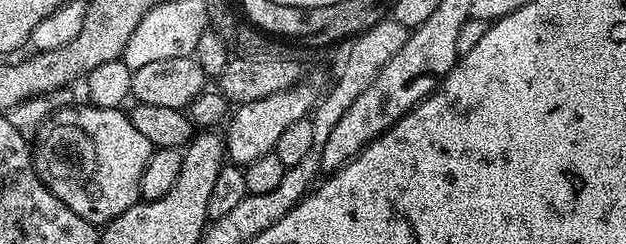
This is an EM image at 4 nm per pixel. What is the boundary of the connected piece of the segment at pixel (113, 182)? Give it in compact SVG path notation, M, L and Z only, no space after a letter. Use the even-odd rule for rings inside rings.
M84 103L80 109L59 109L50 114L33 137L35 174L81 219L102 227L140 200L141 175L153 147L122 108L99 109Z

